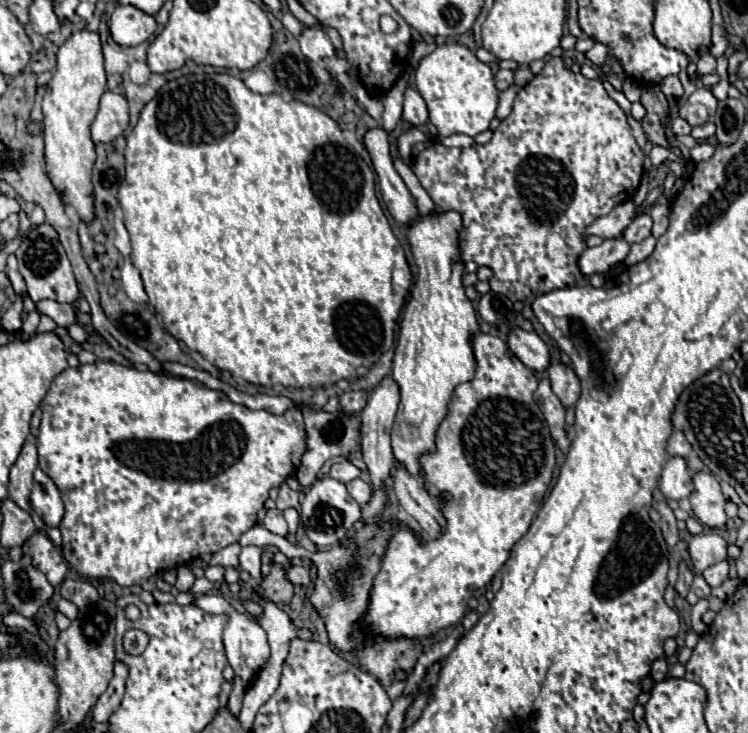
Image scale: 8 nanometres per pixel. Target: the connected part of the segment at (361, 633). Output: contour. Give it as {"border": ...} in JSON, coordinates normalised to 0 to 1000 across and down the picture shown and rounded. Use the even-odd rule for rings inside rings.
{"border":[[[515,711],[509,716],[483,716],[472,727],[472,733],[461,735],[451,746],[443,746],[440,752],[413,754],[413,763],[424,774],[421,804],[413,817],[434,850],[434,861],[443,880],[459,891],[472,891],[480,899],[483,915],[504,924],[504,929],[512,937],[520,937],[528,929],[531,915],[549,921],[557,896],[568,885],[563,872],[547,872],[547,869],[520,872],[512,866],[499,869],[499,864],[485,850],[493,831],[499,790],[509,776],[509,763],[515,757],[520,733],[533,719],[539,719],[536,711]]]}

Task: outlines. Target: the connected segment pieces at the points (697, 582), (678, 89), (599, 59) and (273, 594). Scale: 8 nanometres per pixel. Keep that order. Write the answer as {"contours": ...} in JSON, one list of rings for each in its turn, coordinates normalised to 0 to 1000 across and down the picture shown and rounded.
{"contours":[[[[929,784],[929,790],[926,790],[926,795],[924,795],[924,801],[921,801],[921,809],[918,809],[918,823],[921,825],[929,825],[934,817],[940,817],[940,814],[948,814],[951,812],[951,801],[943,795],[943,790],[937,787],[937,784]]],[[[900,102],[889,105],[889,108],[884,111],[884,124],[886,124],[889,130],[902,130],[902,132],[910,132],[910,130],[913,130],[913,119],[910,119],[908,105],[900,105]]],[[[795,59],[790,70],[785,70],[785,78],[795,86],[795,89],[806,89],[806,83],[811,80],[814,75],[814,64],[806,61],[806,59]]],[[[365,771],[360,784],[352,787],[352,793],[344,801],[344,812],[354,820],[362,820],[368,825],[384,825],[392,814],[392,798],[381,790],[381,779],[373,771]]]]}

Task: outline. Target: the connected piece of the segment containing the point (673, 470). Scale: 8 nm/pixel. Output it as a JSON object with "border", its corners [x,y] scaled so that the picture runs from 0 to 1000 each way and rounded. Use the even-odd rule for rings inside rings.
{"border":[[[894,626],[881,651],[881,667],[889,681],[913,681],[926,670],[926,656],[918,643],[916,626]]]}

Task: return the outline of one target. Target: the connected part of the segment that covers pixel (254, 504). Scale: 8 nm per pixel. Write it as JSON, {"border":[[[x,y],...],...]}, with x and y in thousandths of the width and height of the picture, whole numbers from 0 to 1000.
{"border":[[[127,492],[124,498],[106,498],[103,503],[82,506],[55,550],[55,583],[49,593],[49,623],[52,637],[74,656],[82,681],[87,686],[87,703],[79,716],[84,733],[84,760],[114,787],[124,790],[151,790],[162,801],[189,798],[199,787],[215,782],[218,776],[231,776],[242,768],[253,768],[271,754],[287,754],[309,741],[344,714],[344,697],[360,675],[360,667],[376,662],[400,637],[402,621],[408,618],[408,577],[405,566],[394,558],[384,558],[378,566],[362,566],[357,561],[333,561],[328,553],[309,550],[295,533],[277,531],[261,520],[231,514],[231,512],[205,512],[202,506],[183,506],[180,501],[167,501],[151,492]]]}

